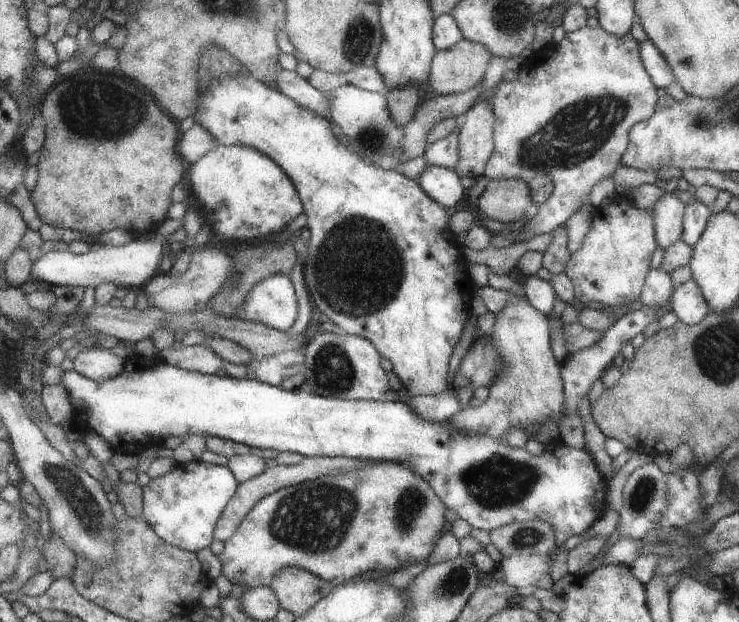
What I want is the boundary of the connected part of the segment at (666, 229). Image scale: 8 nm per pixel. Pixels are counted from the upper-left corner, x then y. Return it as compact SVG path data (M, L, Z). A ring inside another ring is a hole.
M670 186L664 196L656 200L653 211L653 228L657 246L665 248L674 241L680 240L683 231L685 204L672 192Z

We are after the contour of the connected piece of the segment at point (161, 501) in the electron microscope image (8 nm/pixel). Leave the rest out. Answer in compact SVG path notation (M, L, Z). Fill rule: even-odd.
M203 460L178 463L173 473L151 479L145 486L143 514L166 542L200 552L212 546L218 523L240 488L241 483L229 466Z

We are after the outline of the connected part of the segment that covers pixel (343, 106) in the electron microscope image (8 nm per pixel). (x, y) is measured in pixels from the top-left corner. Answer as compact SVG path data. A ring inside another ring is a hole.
M344 85L326 91L329 102L330 122L340 126L340 130L349 137L349 149L365 158L371 165L384 170L400 170L402 162L393 153L401 141L403 127L396 126L389 116L389 107L384 91L367 91L352 85Z

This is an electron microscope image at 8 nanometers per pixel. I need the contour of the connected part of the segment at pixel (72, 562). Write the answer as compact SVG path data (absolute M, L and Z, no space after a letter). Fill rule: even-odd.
M51 531L52 538L45 546L45 559L56 579L62 577L72 579L78 568L79 556L58 533Z

